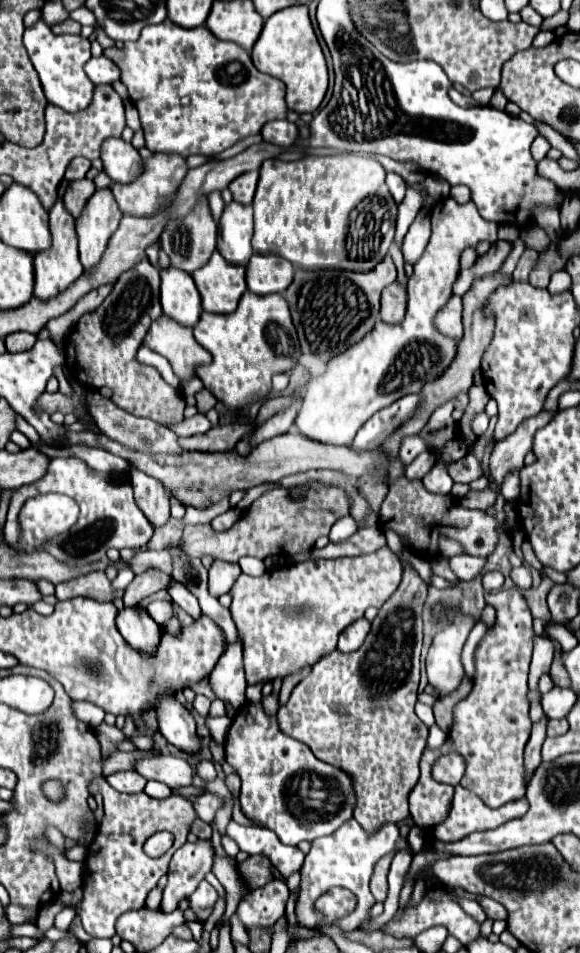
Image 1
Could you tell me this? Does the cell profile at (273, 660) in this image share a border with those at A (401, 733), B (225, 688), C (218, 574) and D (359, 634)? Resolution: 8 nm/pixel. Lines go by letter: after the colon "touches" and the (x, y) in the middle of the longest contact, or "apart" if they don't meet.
A: touches (397, 587)
B: touches (242, 661)
C: touches (234, 581)
D: touches (345, 628)

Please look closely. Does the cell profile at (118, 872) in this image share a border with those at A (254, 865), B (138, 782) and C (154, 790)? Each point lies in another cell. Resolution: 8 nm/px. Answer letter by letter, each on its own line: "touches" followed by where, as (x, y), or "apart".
A: apart
B: touches (120, 791)
C: touches (156, 797)

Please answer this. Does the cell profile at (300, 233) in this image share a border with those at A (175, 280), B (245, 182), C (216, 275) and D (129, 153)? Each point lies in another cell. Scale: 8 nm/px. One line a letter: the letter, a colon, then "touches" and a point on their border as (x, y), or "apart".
A: apart
B: touches (255, 188)
C: apart
D: apart

